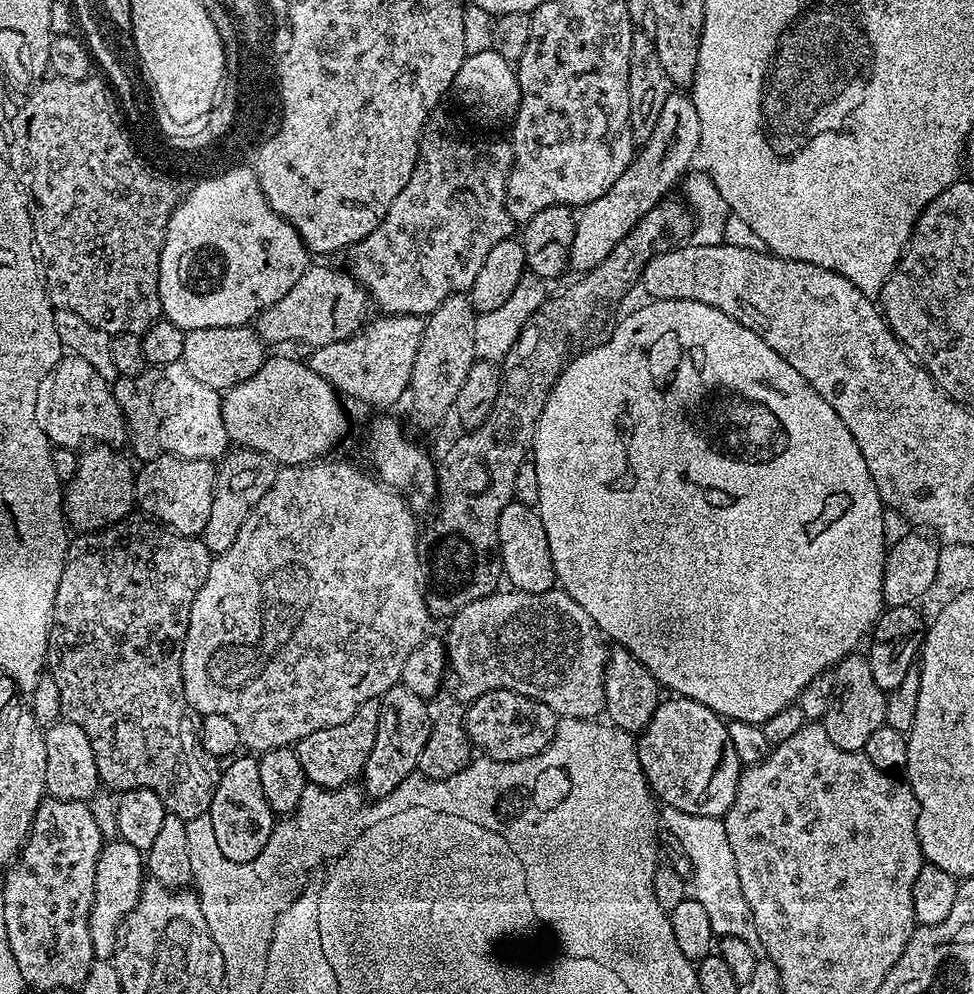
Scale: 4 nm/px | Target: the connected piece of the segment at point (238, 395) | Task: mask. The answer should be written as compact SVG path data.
M291 355L265 359L263 366L250 378L238 382L223 393L222 422L226 424L226 434L233 445L249 448L266 454L277 465L310 464L327 457L332 447L344 436L348 420L344 417L341 397L326 378L322 378L314 369L302 360L293 360Z

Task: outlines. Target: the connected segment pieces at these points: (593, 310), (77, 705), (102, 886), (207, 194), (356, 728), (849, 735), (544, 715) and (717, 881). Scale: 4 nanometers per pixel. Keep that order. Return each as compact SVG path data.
M683 199L661 200L650 214L646 214L633 226L626 238L610 250L610 254L599 266L579 277L577 284L572 284L561 296L549 295L536 313L526 322L524 329L518 334L517 341L508 355L504 357L500 393L494 402L494 410L482 422L482 426L465 431L448 448L448 453L438 460L436 479L438 481L438 507L436 517L428 528L428 536L432 545L428 552L432 557L426 560L426 576L432 579L432 588L427 589L426 599L428 611L433 617L451 618L462 606L475 600L492 595L501 587L504 576L504 564L500 560L500 539L498 538L498 518L502 518L502 510L513 503L516 491L514 477L518 474L518 466L526 463L527 454L536 442L536 427L540 421L542 410L548 401L548 393L556 385L556 379L564 370L564 365L577 355L581 349L595 348L604 343L610 335L608 315L612 307L631 290L632 284L641 283L644 269L658 254L675 252L683 248L692 238L696 229L696 217Z
M125 518L115 524L108 525L106 528L101 528L95 532L76 534L69 539L68 554L64 558L64 569L58 582L58 594L54 598L52 628L48 631L48 659L46 664L50 669L50 675L55 678L58 686L63 719L82 726L82 730L86 730L86 738L90 738L90 750L94 752L101 785L116 794L129 792L135 788L154 790L154 794L158 794L158 798L162 798L162 806L167 815L177 816L186 822L196 822L199 821L200 815L203 817L209 811L217 777L214 772L212 774L211 770L208 769L207 762L209 763L209 761L206 759L204 747L200 745L198 724L184 697L178 649L184 643L184 635L188 629L190 606L206 578L208 567L212 564L214 556L204 545L200 536L180 536L172 529L165 528L151 519L132 519Z
M112 838L101 847L94 870L94 892L88 915L88 929L92 943L92 955L95 959L111 961L116 942L120 935L120 926L128 916L128 911L136 905L140 890L146 883L146 860L141 852L130 842Z
M200 184L200 188L196 188L196 191L188 197L187 203L180 208L180 211L176 212L176 216L172 217L171 227L167 227L164 231L162 254L158 266L158 295L163 319L174 322L174 326L184 329L185 332L202 330L210 326L251 325L260 313L268 309L274 302L278 302L282 298L282 294L286 294L286 290L290 290L290 286L294 286L294 282L298 282L298 278L302 278L302 274L310 266L309 250L302 242L298 230L294 230L294 226L290 226L290 222L286 222L286 218L279 216L266 202L266 198L250 196L248 190L230 192L230 186L222 186L222 184Z
M379 699L367 700L362 702L362 706L358 706L358 710L346 722L314 730L314 734L306 734L306 738L296 741L294 747L298 762L302 762L305 781L318 788L342 788L351 785L355 781L352 779L355 776L357 779L363 773L366 758L370 758L370 750L374 750L379 721Z
M853 654L841 660L834 669L834 702L822 721L830 742L847 752L863 752L870 734L885 727L887 701L886 693L874 682L867 655Z
M494 690L471 701L464 712L464 725L477 749L490 760L521 760L537 756L552 745L556 733L557 714L542 702L517 692Z
M664 806L659 809L659 819L668 832L680 843L688 864L692 867L690 892L702 902L710 917L710 926L717 937L742 938L757 958L764 956L764 947L758 938L758 926L754 926L754 914L746 898L742 898L742 885L738 883L738 866L734 866L734 850L730 850L730 838L726 838L723 819L714 816L686 814L682 810Z

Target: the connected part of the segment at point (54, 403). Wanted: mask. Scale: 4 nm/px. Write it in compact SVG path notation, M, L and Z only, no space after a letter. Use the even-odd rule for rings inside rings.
M71 354L61 355L60 360L52 368L52 372L47 378L39 384L36 390L36 425L42 430L45 441L49 445L55 446L57 448L76 450L81 446L88 446L95 442L100 446L120 446L120 443L125 443L126 440L126 425L124 423L124 415L122 414L120 407L118 406L115 399L112 397L112 390L109 381L102 378L102 374L98 374L98 370L94 370L94 366L90 366L90 362L86 362L82 358L73 356Z

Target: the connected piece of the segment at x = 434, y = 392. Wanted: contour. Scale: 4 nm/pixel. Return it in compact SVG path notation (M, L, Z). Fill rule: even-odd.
M457 294L446 298L438 310L434 310L424 320L422 342L418 346L418 358L414 358L410 400L412 408L424 428L432 428L444 420L444 415L451 413L456 406L458 392L466 382L473 364L478 357L475 346L476 307L467 295Z

